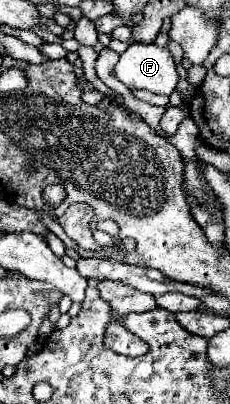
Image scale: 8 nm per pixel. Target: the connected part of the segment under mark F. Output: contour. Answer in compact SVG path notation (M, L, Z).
M131 43L127 51L121 53L115 65L115 75L129 89L147 89L157 95L171 95L179 83L179 73L175 69L171 53L155 43Z

